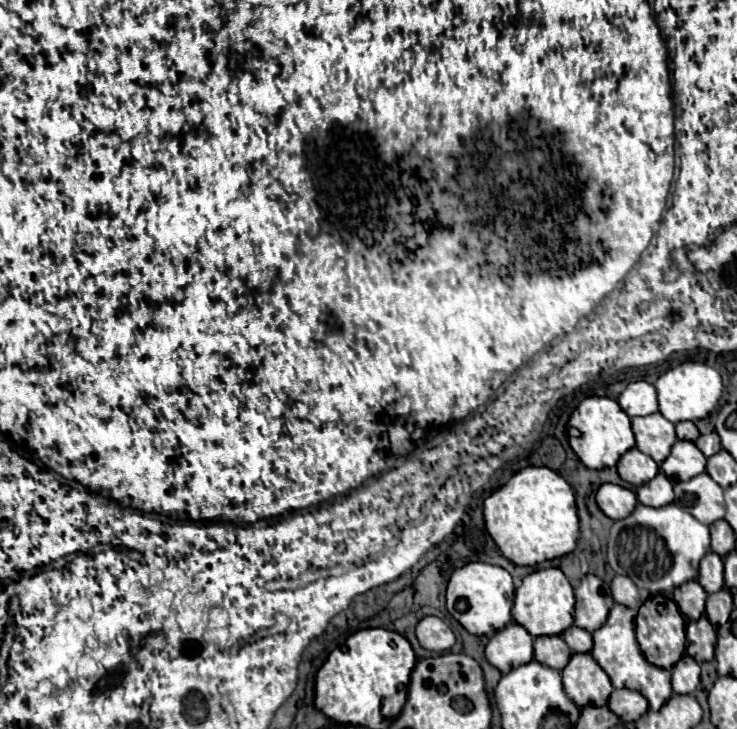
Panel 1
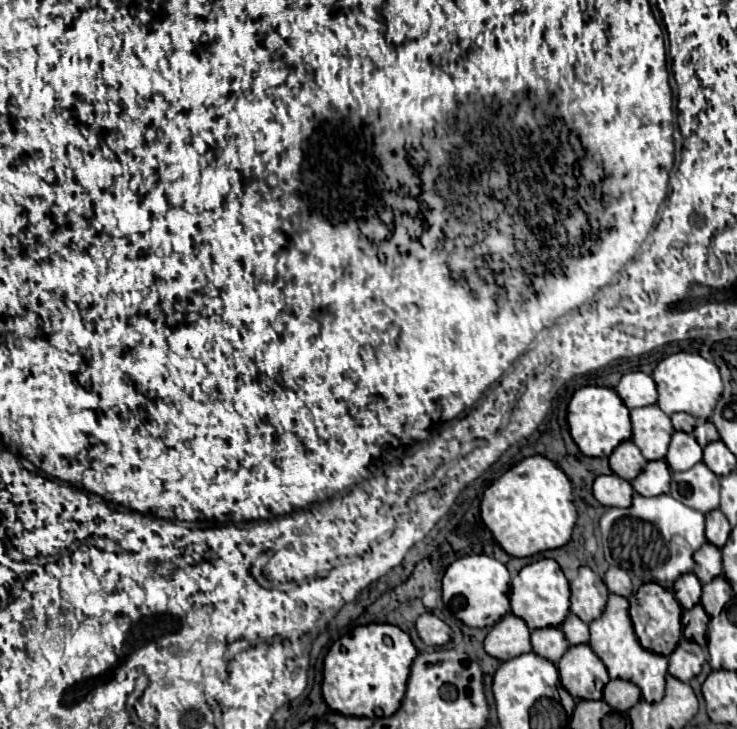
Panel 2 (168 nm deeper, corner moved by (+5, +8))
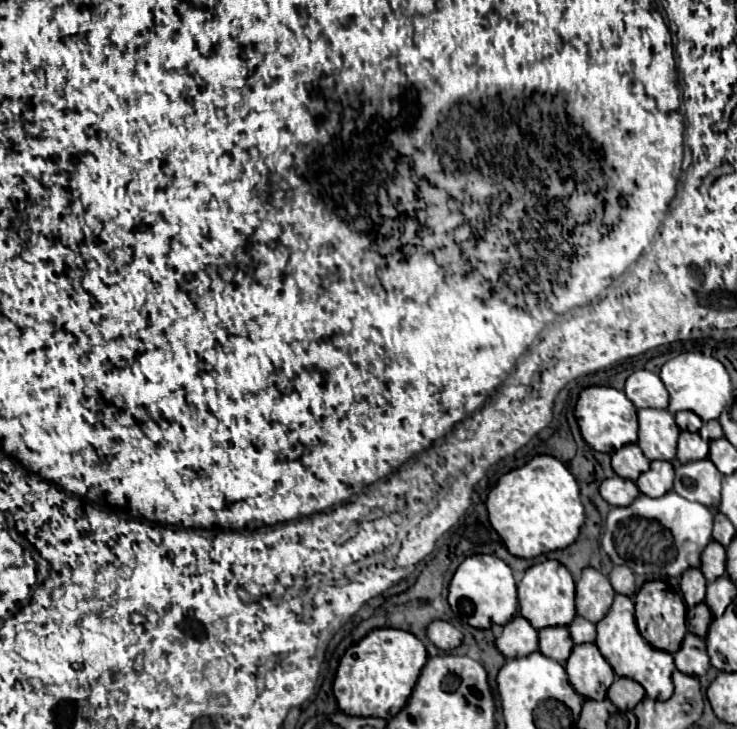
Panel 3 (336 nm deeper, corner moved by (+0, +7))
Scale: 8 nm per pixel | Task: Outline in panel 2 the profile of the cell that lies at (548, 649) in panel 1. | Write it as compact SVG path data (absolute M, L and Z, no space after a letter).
M560 628L532 630L532 650L538 656L558 664L562 654L568 650L568 640Z

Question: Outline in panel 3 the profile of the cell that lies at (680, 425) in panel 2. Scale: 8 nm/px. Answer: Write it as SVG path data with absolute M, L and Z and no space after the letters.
M681 411L681 413L675 413L675 421L679 425L681 431L699 431L703 421L693 413L693 411Z

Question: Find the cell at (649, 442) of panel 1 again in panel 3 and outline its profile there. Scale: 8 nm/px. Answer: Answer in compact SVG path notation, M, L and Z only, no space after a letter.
M639 409L637 445L651 461L673 461L679 427L667 409Z

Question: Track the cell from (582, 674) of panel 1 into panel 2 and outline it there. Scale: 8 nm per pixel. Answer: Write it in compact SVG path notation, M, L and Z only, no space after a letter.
M576 644L566 650L558 664L562 686L582 700L600 700L606 686L608 672L602 660L592 652L588 644Z

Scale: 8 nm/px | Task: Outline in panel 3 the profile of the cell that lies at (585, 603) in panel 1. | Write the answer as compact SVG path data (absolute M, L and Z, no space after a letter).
M591 567L583 569L583 575L577 583L577 613L581 617L591 623L599 623L607 615L613 597L615 591L605 575Z

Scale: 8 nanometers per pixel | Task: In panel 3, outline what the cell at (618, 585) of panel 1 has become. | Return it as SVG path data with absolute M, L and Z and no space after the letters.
M613 567L611 575L609 575L609 581L615 589L615 593L621 593L621 595L627 595L627 597L633 597L635 595L635 575L631 569L627 567Z

